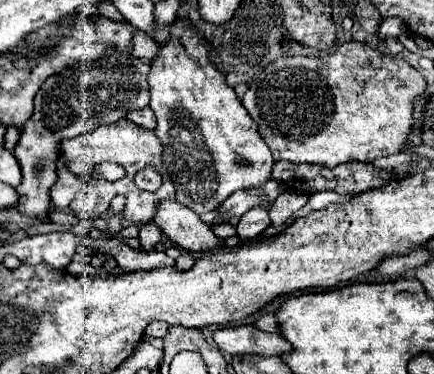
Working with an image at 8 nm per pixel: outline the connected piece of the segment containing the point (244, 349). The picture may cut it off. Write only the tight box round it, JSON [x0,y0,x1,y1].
[214,325,290,355]

